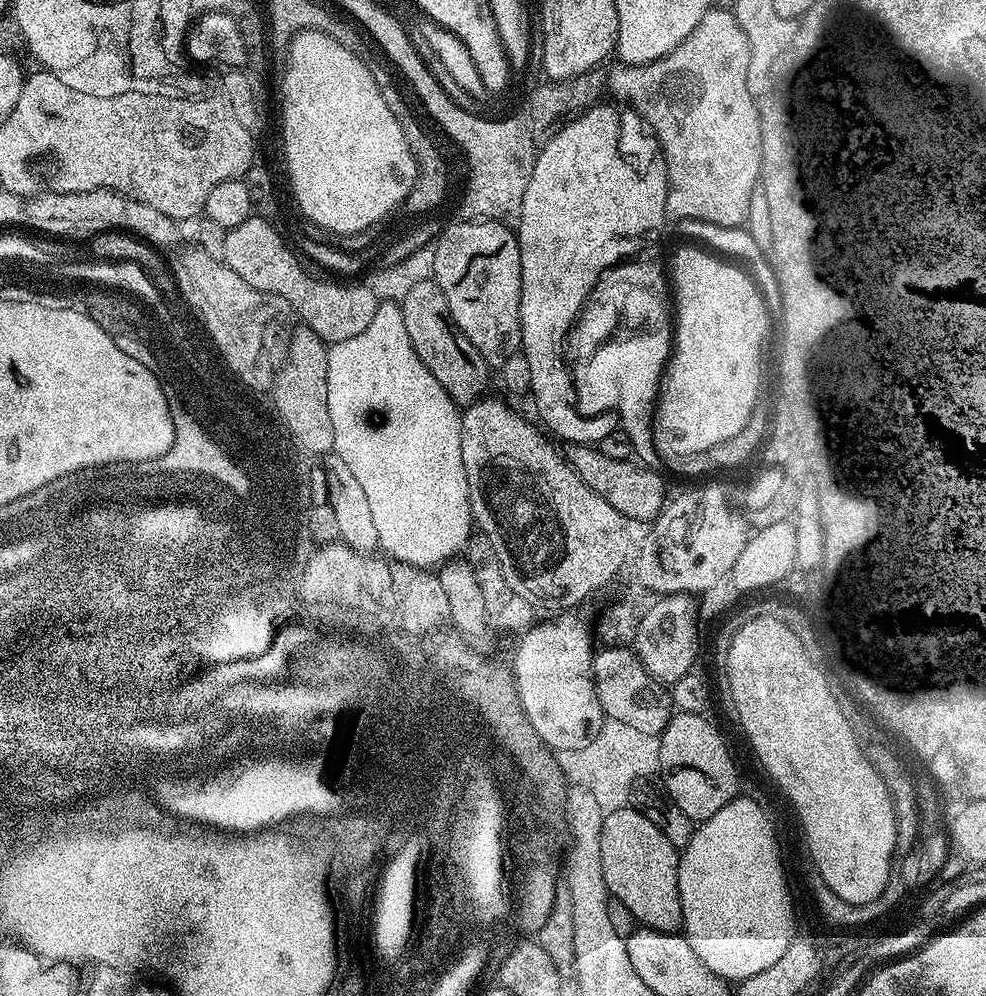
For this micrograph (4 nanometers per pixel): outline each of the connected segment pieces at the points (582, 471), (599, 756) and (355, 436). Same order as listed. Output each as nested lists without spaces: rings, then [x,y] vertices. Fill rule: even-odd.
[[[591,444],[567,445],[566,459],[578,478],[582,478],[582,482],[586,482],[586,486],[590,486],[598,498],[606,498],[606,502],[610,502],[610,506],[614,506],[614,510],[618,510],[618,514],[622,514],[625,520],[651,522],[663,512],[666,503],[664,484],[656,477],[655,471],[632,460],[608,460],[599,447]]]
[[[606,718],[599,734],[594,738],[590,747],[585,748],[590,752],[590,792],[598,792],[598,809],[600,819],[605,820],[614,810],[625,807],[628,804],[628,796],[632,792],[632,786],[636,781],[653,777],[660,766],[659,741],[657,737],[642,734],[617,719]]]
[[[381,301],[374,310],[374,318],[370,326],[362,330],[364,335],[364,388],[362,388],[362,410],[360,420],[330,420],[330,426],[334,429],[333,451],[346,462],[349,471],[363,487],[367,501],[370,502],[371,515],[374,517],[375,529],[378,530],[379,547],[388,551],[385,552],[393,561],[400,561],[415,568],[427,568],[429,570],[439,569],[446,565],[453,558],[465,551],[468,546],[468,539],[474,531],[474,523],[468,519],[468,483],[466,482],[466,470],[462,466],[462,422],[460,421],[461,409],[452,401],[450,394],[446,394],[438,378],[430,374],[422,358],[418,358],[414,346],[410,342],[410,334],[406,331],[406,324],[402,319],[400,307],[395,302]]]

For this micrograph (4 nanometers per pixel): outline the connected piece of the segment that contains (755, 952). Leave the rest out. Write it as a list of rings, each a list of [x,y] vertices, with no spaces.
[[[737,798],[732,800],[718,814],[714,814],[710,819],[703,821],[693,831],[690,842],[679,853],[680,865],[678,866],[678,894],[682,902],[682,935],[688,940],[691,949],[702,958],[702,962],[712,964],[716,972],[724,972],[724,976],[752,976],[753,973],[760,973],[760,968],[768,968],[772,960],[776,960],[784,948],[788,945],[789,932],[792,932],[790,917],[792,912],[788,912],[788,892],[784,892],[784,880],[780,880],[780,864],[776,861],[776,848],[772,848],[772,832],[768,828],[768,820],[764,820],[759,802],[751,798]]]

